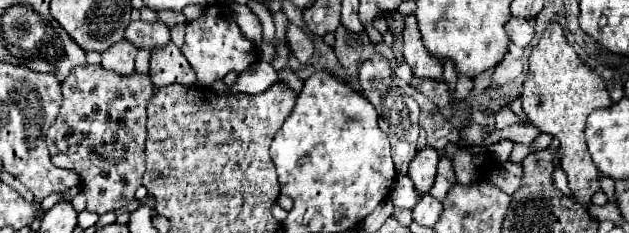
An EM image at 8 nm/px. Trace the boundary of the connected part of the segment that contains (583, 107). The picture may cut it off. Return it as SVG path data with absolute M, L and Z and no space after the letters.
M557 21L547 25L543 37L533 47L533 53L529 57L529 73L525 75L525 83L523 83L521 101L523 101L523 111L529 117L531 125L559 139L561 169L569 179L569 187L575 195L575 201L583 205L589 203L591 195L599 189L597 183L599 171L591 161L585 143L585 121L593 109L603 109L611 105L611 99L605 89L605 81L579 59L579 55L569 45Z

